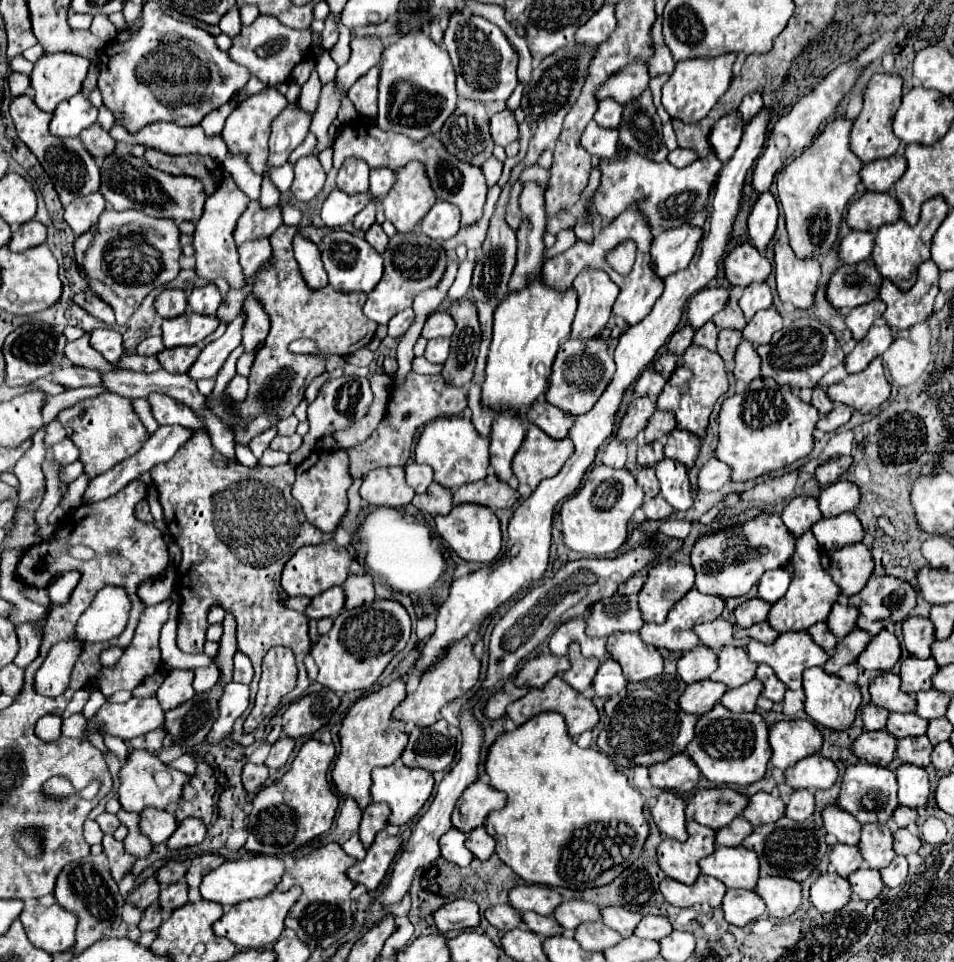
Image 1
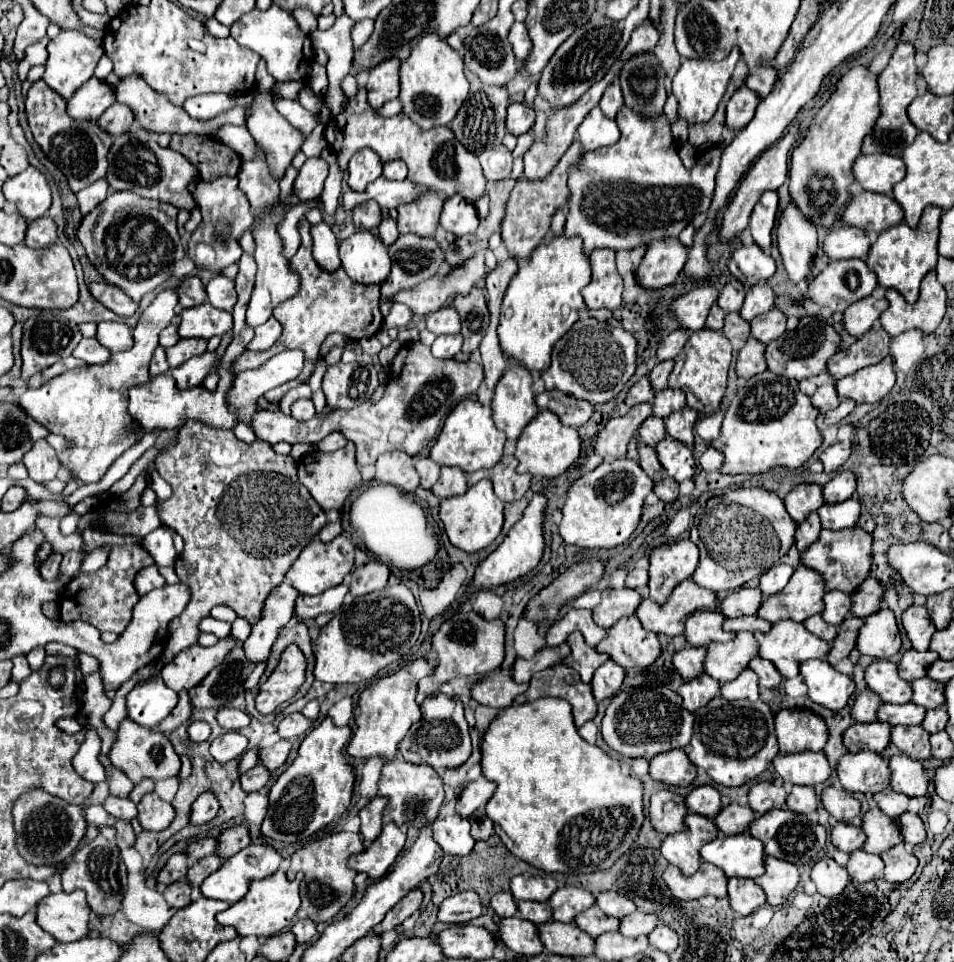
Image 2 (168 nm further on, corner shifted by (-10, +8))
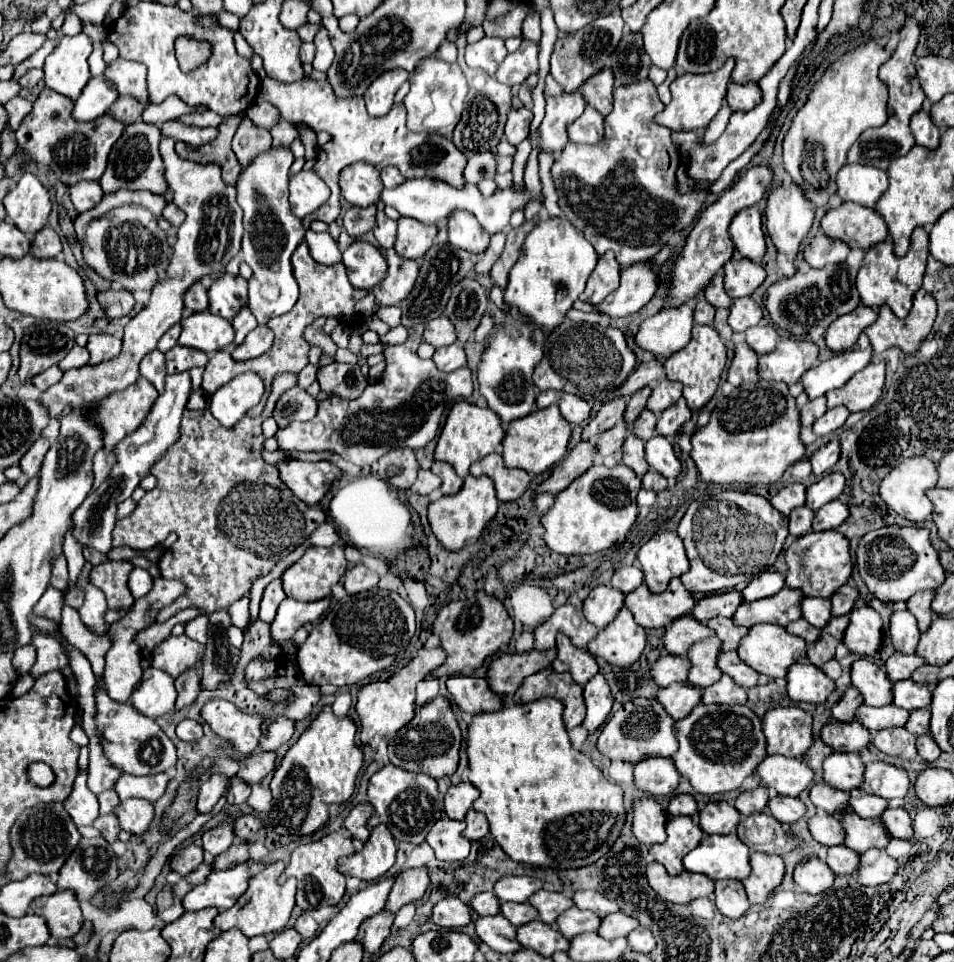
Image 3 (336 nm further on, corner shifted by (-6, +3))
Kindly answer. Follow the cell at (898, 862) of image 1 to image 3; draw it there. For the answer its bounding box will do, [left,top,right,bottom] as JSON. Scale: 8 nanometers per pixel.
[857,850,899,886]

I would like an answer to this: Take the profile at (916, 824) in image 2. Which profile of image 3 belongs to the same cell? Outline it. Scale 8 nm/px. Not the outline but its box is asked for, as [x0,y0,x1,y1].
[881,808,913,840]

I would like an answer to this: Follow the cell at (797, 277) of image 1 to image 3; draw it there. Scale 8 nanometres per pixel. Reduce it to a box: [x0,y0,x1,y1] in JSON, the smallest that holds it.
[767,184,813,260]

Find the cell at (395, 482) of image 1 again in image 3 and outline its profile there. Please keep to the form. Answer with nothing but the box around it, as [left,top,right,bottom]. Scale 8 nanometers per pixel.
[379,448,419,490]

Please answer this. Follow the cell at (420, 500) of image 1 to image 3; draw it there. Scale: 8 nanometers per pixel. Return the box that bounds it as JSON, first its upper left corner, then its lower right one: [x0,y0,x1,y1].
[431,462,463,496]

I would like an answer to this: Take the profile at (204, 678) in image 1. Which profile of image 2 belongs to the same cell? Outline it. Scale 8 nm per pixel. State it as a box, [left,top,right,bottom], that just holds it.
[231,617,251,641]

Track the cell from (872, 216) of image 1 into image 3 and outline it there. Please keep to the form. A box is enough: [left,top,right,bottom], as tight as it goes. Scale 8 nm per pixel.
[821,202,887,250]

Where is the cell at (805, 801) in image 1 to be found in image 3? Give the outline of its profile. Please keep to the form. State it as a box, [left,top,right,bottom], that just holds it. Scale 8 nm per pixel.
[767,796,807,824]

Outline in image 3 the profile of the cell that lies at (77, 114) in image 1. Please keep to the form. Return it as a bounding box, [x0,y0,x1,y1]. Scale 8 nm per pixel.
[73,76,119,122]

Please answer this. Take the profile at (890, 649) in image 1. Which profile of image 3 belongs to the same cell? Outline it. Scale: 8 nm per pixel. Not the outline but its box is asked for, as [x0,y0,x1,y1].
[843,606,883,656]

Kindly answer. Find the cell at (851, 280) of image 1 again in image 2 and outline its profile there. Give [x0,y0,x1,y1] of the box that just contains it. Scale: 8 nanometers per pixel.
[803,259,877,313]

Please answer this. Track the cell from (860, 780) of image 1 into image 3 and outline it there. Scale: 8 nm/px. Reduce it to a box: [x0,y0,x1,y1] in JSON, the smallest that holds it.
[823,752,863,792]

